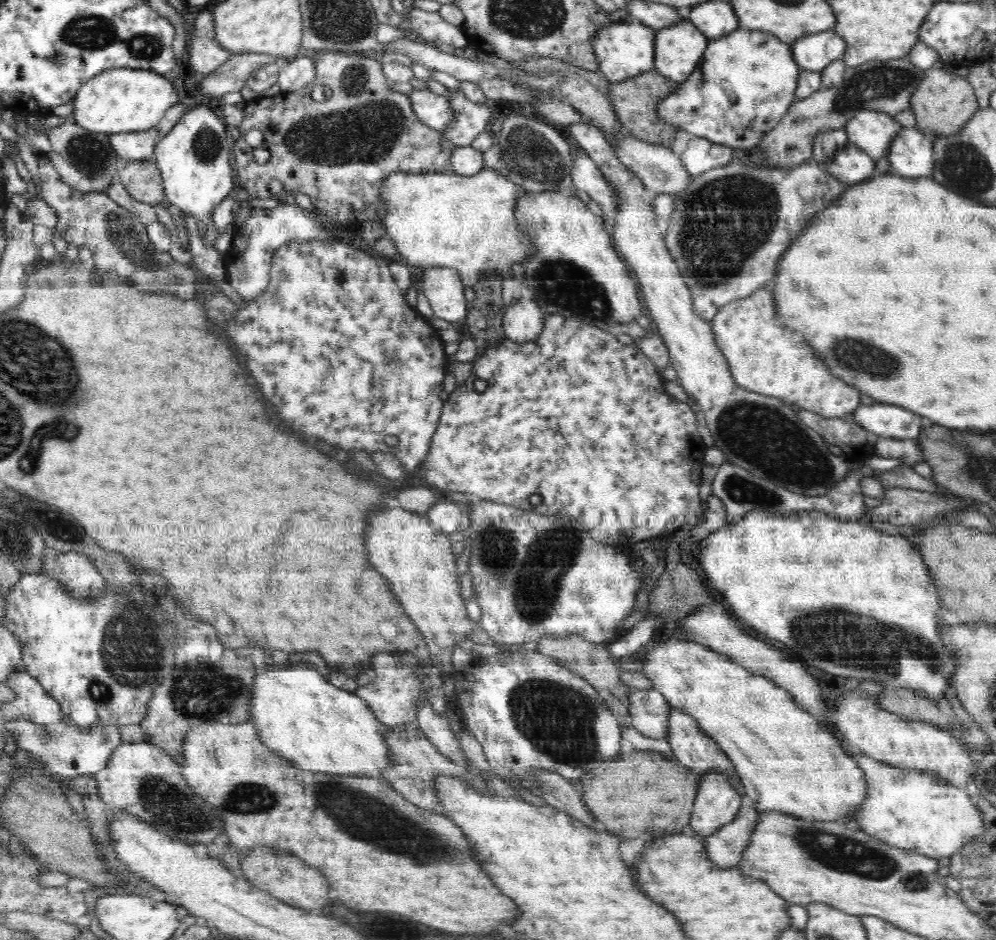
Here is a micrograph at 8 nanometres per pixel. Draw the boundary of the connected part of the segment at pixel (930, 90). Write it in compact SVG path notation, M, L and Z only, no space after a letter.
M940 64L934 65L926 72L924 80L918 84L918 90L909 102L909 108L916 115L916 126L923 128L927 136L953 136L958 130L964 129L966 122L980 110L974 88L966 78L946 70L946 67Z

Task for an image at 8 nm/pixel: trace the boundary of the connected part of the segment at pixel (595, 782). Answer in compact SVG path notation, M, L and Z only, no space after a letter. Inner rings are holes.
M632 752L632 756L604 759L584 778L574 779L585 806L602 829L621 840L664 837L688 830L698 782L689 767L662 758L660 753ZM662 798L662 800L656 800Z

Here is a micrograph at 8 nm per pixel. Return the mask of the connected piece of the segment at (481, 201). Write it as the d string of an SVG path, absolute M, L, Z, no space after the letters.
M483 168L478 174L470 176L461 176L459 174L450 173L394 173L386 178L384 185L381 186L381 198L386 204L386 216L378 221L385 228L384 235L397 246L397 252L404 258L405 264L411 268L423 267L448 267L458 271L462 282L465 286L476 285L480 281L480 274L486 270L504 270L514 262L522 262L526 257L533 254L536 249L536 242L520 229L520 224L517 222L517 207L516 204L520 200L522 193L528 193L520 185L512 183L508 178L500 174L497 168Z

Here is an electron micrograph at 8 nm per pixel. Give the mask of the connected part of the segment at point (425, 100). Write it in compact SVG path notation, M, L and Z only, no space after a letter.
M428 89L414 90L409 96L418 120L444 134L454 119L450 102Z

